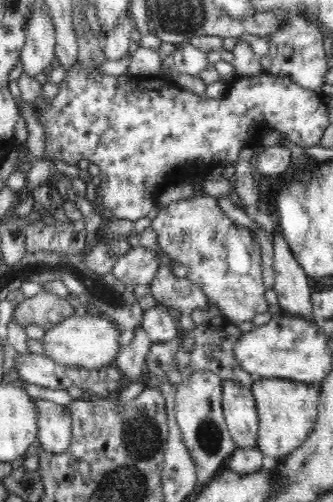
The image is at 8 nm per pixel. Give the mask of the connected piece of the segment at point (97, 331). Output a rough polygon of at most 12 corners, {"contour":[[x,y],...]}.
{"contour":[[81,311],[46,330],[45,356],[60,365],[114,365],[121,329]]}

